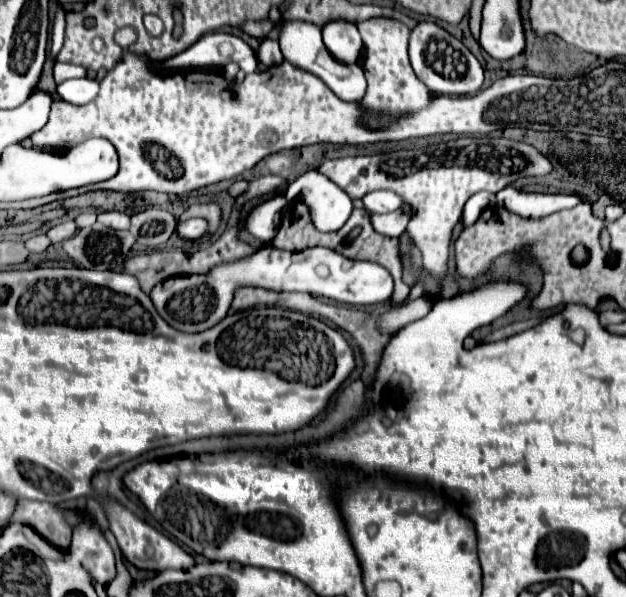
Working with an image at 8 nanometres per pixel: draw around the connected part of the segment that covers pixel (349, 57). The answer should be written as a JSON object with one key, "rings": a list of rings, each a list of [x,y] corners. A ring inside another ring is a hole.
{"rings":[[[335,20],[323,26],[323,42],[327,50],[343,64],[355,64],[359,60],[363,42],[355,24],[345,24],[345,20]]]}

